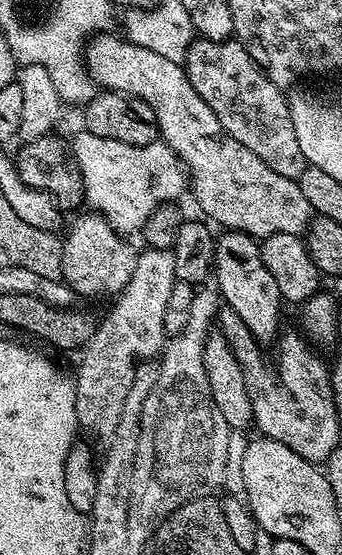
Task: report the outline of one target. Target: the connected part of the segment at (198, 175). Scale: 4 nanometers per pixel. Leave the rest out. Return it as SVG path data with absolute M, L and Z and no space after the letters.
M97 32L83 50L82 61L88 76L101 90L125 93L142 99L142 103L150 103L154 119L158 119L160 137L184 166L190 178L190 193L196 196L209 222L217 221L225 230L248 233L257 239L279 233L300 235L307 230L314 214L299 184L293 178L278 175L278 171L270 171L254 151L246 151L238 139L224 132L218 115L190 87L181 62L138 47L123 36L111 37L104 32Z

